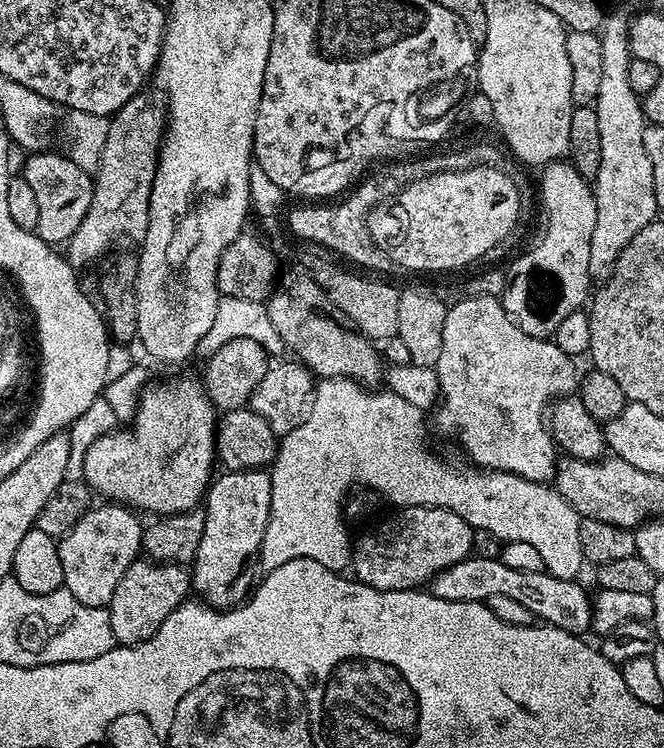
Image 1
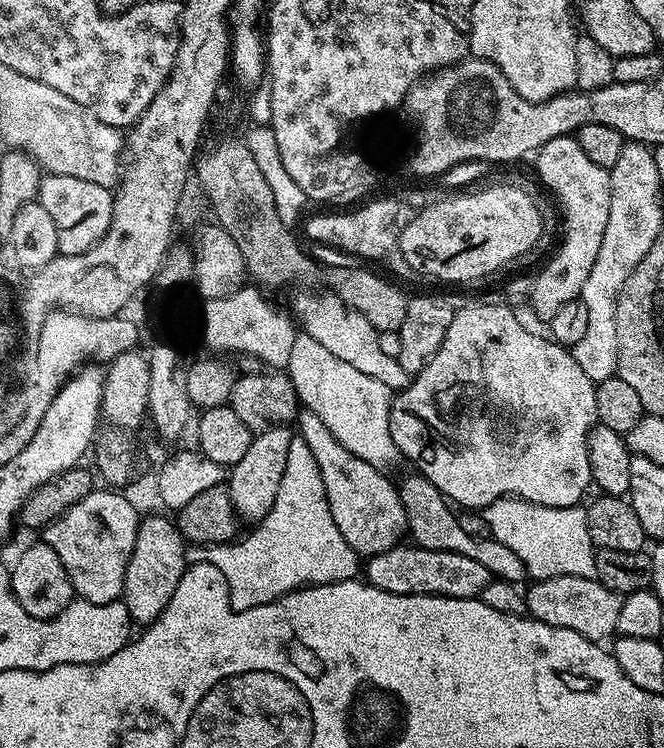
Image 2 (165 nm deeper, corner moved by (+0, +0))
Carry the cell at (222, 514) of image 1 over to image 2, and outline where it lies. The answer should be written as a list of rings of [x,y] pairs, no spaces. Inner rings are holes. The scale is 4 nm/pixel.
[[[268,426],[265,432],[257,431],[250,442],[250,450],[234,465],[226,476],[226,487],[230,494],[230,502],[234,506],[237,517],[241,521],[259,522],[264,519],[270,506],[274,506],[274,498],[278,498],[278,485],[282,482],[282,474],[286,471],[286,458],[290,454],[290,442],[294,432],[288,426]]]

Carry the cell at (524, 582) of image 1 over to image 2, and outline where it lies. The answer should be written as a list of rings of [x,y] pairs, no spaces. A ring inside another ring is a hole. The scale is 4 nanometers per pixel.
[[[395,546],[367,557],[365,564],[368,565],[362,568],[363,579],[378,590],[399,596],[449,596],[459,600],[477,599],[480,591],[488,585],[490,577],[486,566],[482,566],[482,562],[474,562],[474,558],[466,558],[466,554],[419,546],[402,547]]]

